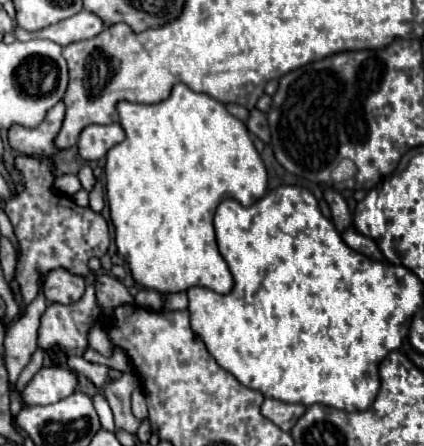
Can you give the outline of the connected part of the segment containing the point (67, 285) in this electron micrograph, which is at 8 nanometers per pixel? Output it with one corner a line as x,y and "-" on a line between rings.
55,269
45,277
43,287
47,303
61,303
71,305
77,303
85,293
85,279
71,275
65,269

